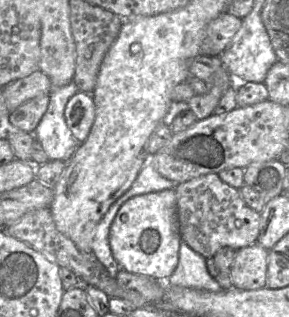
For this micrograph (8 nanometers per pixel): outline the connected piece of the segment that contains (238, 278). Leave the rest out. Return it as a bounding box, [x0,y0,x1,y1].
[230,242,269,290]

